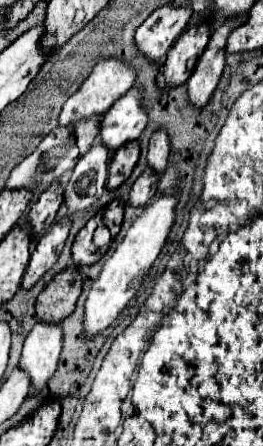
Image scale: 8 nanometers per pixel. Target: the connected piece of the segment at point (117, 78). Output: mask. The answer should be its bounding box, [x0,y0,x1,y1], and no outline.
[58,60,134,126]

